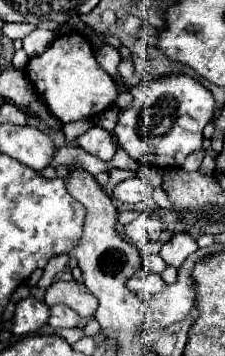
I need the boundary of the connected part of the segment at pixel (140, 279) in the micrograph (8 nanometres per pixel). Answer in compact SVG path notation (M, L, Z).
M140 269L126 281L126 287L136 295L150 295L160 293L166 287L166 283L160 279L160 275L154 275L148 269Z

